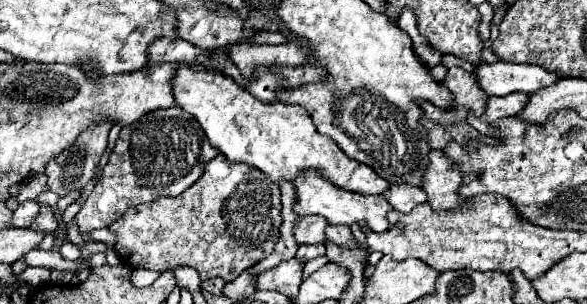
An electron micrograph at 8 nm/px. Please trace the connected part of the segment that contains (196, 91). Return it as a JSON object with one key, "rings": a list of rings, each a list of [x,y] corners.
{"rings":[[[179,66],[173,76],[173,96],[175,102],[199,122],[211,146],[225,154],[229,162],[255,166],[275,184],[279,184],[281,178],[293,182],[301,170],[319,168],[327,180],[351,192],[383,194],[389,188],[387,180],[377,176],[371,166],[347,158],[329,136],[319,134],[305,108],[283,102],[263,104],[221,72]]]}

